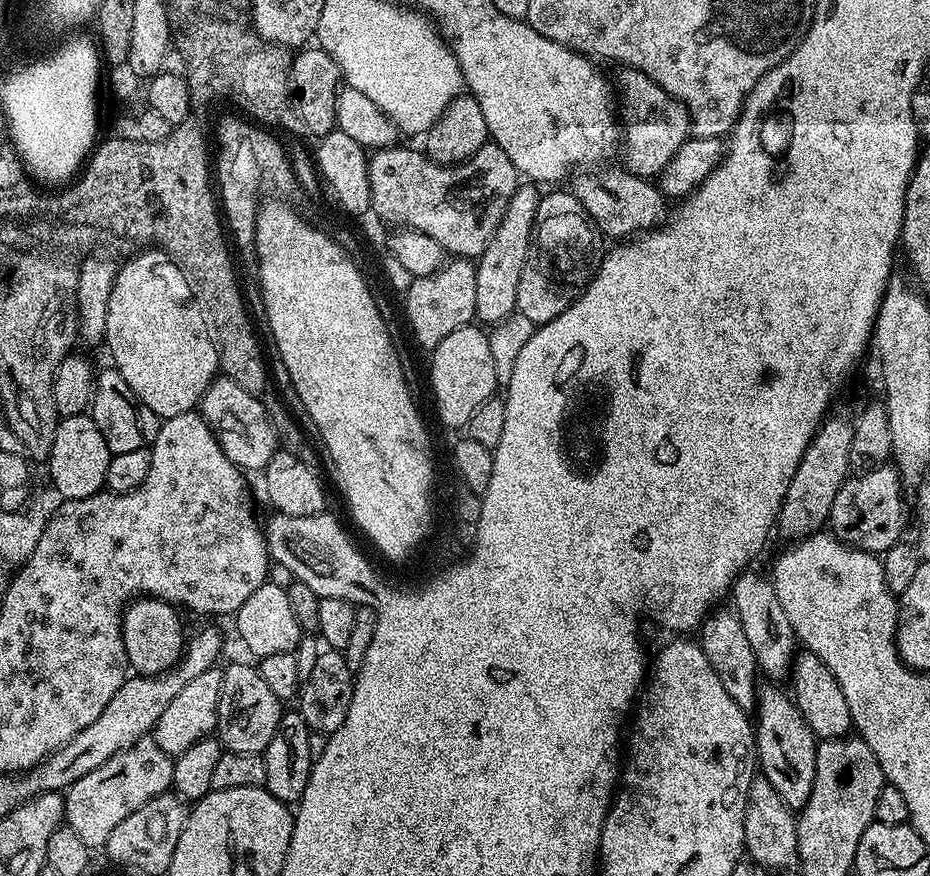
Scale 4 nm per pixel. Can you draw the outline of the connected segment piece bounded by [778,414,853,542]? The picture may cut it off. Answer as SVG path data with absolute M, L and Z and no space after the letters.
M829 415L816 436L802 456L802 462L798 462L798 470L794 470L794 478L790 478L790 486L786 490L786 498L780 507L780 519L778 521L778 532L789 536L789 541L803 540L805 536L814 536L821 531L820 527L828 524L828 515L834 506L834 498L838 498L838 490L848 481L850 475L850 442L852 441L853 421L844 416Z

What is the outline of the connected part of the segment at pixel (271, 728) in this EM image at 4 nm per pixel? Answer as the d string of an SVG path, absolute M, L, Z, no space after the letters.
M232 664L223 669L222 694L218 702L215 735L227 751L250 754L263 753L270 746L280 725L282 702L266 687L259 667Z

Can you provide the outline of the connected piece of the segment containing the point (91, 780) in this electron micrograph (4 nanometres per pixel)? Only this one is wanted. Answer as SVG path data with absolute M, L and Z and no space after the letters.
M151 735L143 736L66 789L63 793L64 824L74 830L90 850L103 849L118 822L130 818L134 810L171 789L172 761L173 757L167 756Z

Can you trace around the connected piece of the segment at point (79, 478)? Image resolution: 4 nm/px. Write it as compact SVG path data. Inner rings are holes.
M91 415L66 416L61 419L54 434L54 446L46 461L48 476L56 492L64 500L90 498L105 487L106 466L110 466L113 454L102 438L102 430L94 426Z

